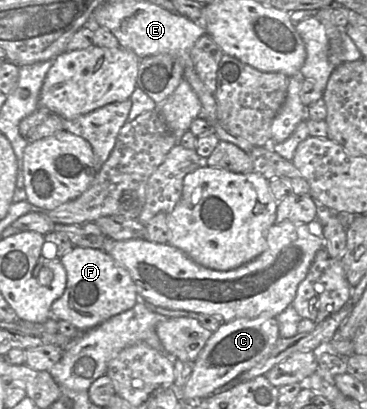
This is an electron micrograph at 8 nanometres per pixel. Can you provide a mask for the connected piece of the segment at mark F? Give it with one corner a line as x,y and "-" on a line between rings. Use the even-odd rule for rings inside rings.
75,246
61,258
61,262
67,272
67,286
63,295
51,306
51,315
56,320
66,320
80,331
88,331
130,310
137,303
138,292
130,273
103,250

